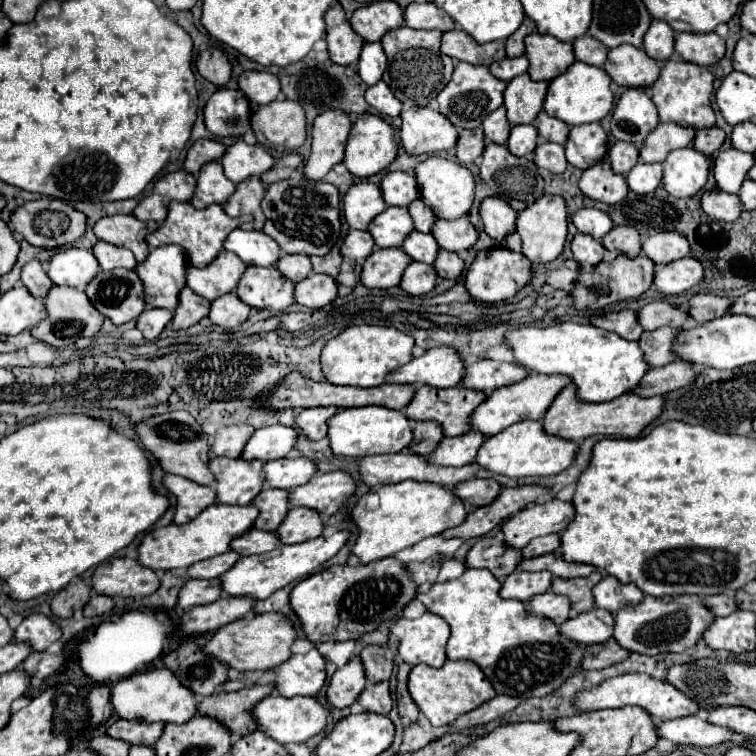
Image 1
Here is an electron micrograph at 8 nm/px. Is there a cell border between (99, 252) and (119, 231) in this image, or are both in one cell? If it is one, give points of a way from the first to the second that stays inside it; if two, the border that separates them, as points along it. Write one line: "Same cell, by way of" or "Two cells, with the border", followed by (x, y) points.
Two cells, with the border (99, 240), (131, 250), (137, 263)

